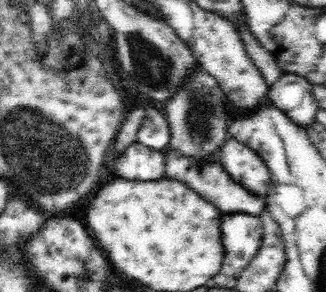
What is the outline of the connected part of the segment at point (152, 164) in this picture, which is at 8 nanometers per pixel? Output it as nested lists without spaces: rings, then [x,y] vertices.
[[[135,143],[114,163],[114,175],[122,179],[152,181],[164,178],[166,157],[151,147]]]

